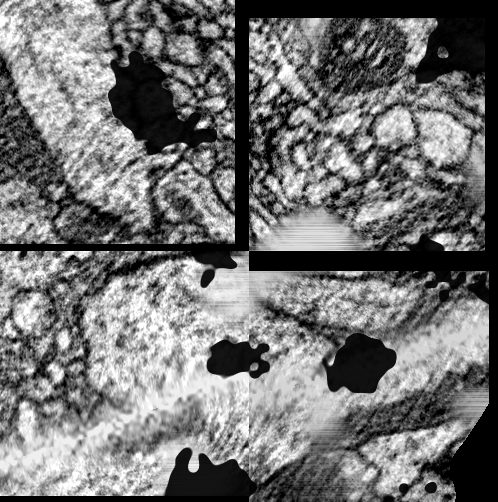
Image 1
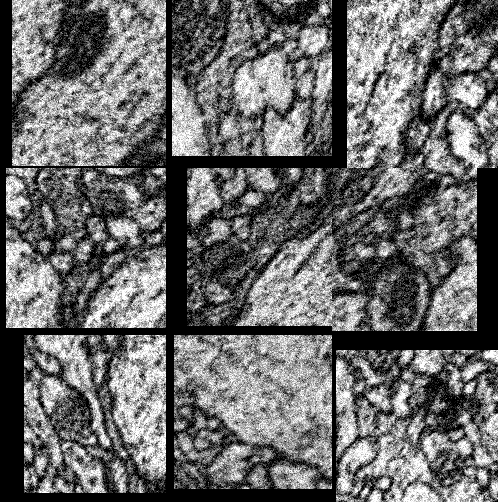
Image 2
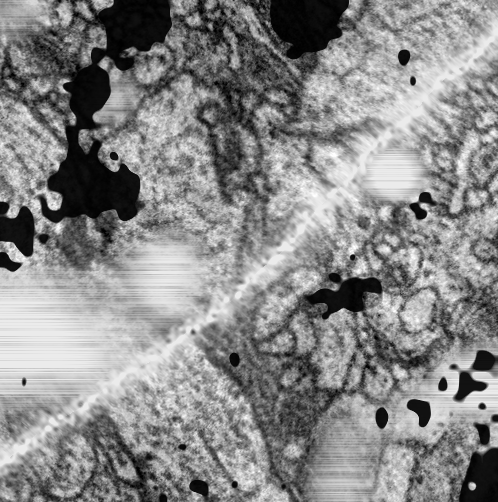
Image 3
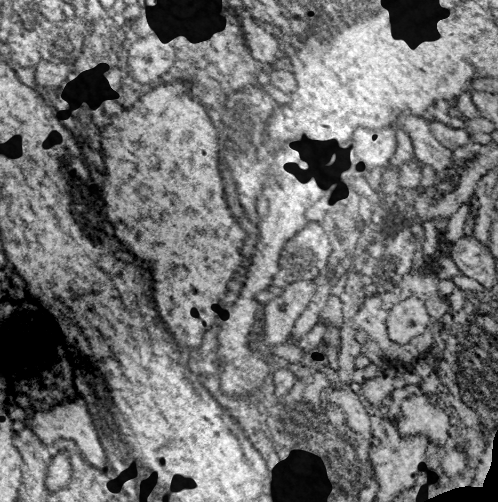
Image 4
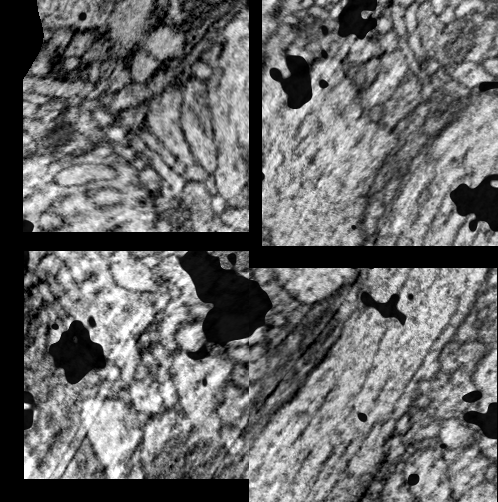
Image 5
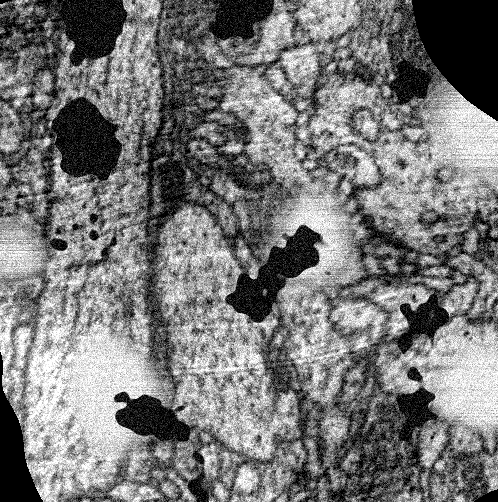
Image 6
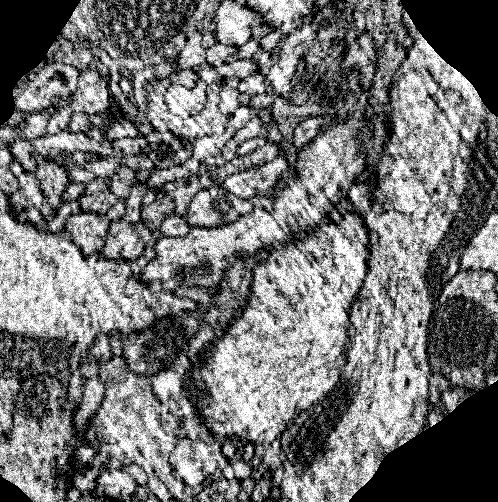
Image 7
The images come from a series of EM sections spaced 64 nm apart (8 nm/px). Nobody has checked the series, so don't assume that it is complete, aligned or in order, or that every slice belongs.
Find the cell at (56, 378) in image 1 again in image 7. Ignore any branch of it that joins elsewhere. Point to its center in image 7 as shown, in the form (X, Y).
(240, 469)

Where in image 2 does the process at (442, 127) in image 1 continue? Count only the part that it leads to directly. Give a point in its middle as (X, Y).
(283, 141)

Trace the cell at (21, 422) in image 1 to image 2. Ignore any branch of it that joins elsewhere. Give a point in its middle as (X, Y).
(124, 232)

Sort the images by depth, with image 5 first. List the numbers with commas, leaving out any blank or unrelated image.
5, 6, 3, 2, 4, 7, 1

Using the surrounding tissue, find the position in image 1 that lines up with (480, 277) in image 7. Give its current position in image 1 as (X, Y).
(367, 469)

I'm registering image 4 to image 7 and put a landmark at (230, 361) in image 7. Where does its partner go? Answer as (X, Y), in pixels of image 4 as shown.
(190, 153)

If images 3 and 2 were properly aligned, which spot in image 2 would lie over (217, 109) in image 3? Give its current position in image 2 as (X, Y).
(427, 266)

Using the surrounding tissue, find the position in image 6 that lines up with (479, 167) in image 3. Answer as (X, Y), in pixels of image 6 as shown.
(488, 244)

